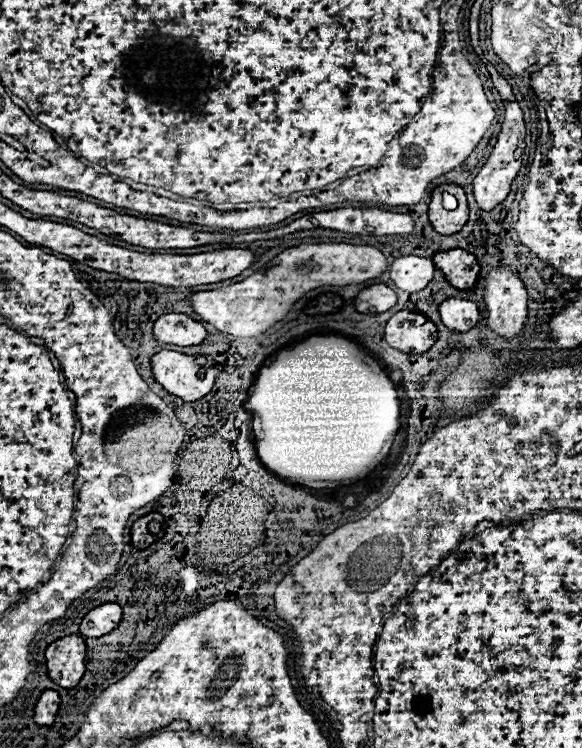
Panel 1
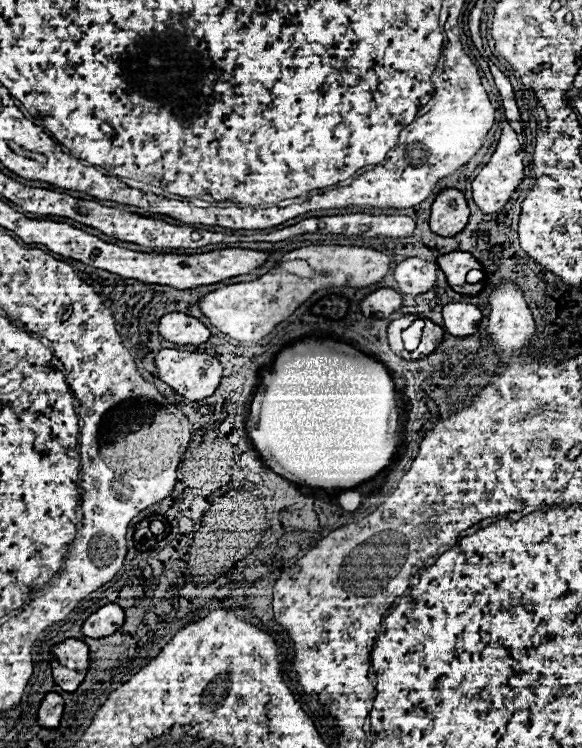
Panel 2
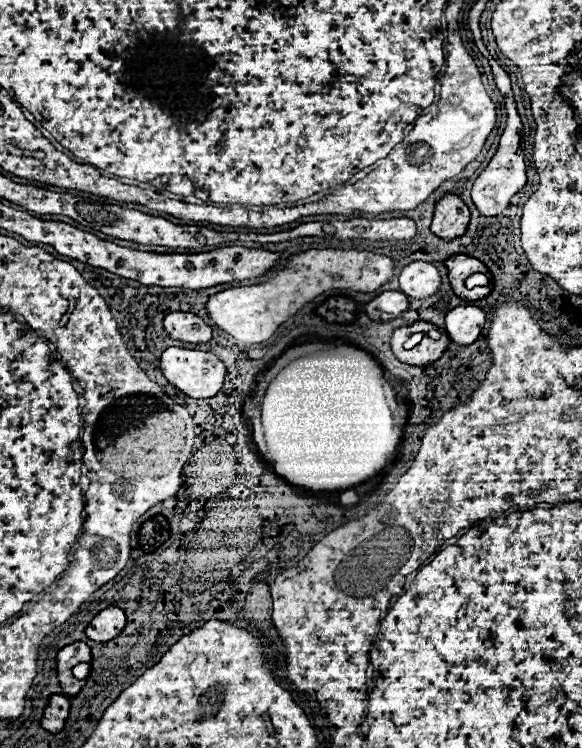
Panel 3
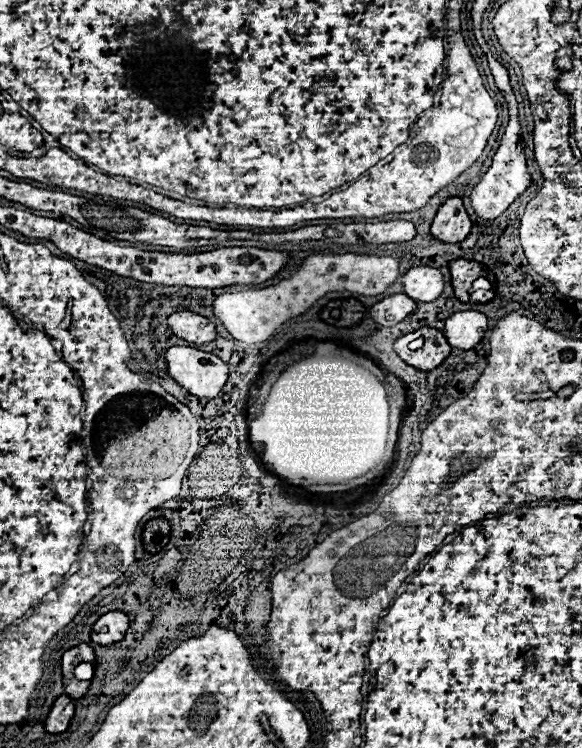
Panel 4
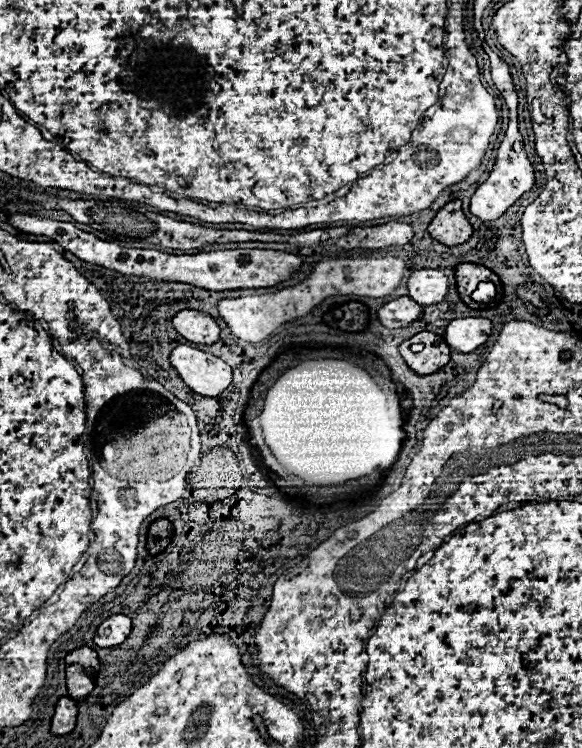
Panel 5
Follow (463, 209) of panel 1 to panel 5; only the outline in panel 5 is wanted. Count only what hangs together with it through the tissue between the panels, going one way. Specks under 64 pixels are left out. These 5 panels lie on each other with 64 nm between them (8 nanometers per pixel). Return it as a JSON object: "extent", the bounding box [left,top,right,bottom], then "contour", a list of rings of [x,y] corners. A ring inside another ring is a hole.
{"extent":[428,200,474,246],"contour":[[[460,200],[448,202],[436,214],[436,218],[430,222],[428,230],[434,240],[438,240],[440,244],[448,244],[448,246],[464,244],[466,240],[470,240],[470,236],[474,232],[472,224],[466,220],[466,216],[462,212]]]}

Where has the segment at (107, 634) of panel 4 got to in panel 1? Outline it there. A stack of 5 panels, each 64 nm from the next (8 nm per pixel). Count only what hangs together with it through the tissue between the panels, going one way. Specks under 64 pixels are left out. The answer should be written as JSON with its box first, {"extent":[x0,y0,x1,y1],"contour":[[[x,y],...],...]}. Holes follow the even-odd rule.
{"extent":[80,602,122,638],"contour":[[[114,602],[102,604],[92,608],[82,624],[80,624],[80,634],[88,636],[88,638],[100,638],[104,634],[110,634],[122,620],[122,608]]]}

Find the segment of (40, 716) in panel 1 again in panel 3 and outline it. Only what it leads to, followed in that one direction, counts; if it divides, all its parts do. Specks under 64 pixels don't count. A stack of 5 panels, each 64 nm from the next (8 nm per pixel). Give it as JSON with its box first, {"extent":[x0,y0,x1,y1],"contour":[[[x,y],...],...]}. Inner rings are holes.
{"extent":[42,694,70,732],"contour":[[[54,694],[44,710],[44,718],[42,718],[42,728],[48,732],[60,732],[64,728],[64,722],[70,714],[70,700],[62,694]]]}

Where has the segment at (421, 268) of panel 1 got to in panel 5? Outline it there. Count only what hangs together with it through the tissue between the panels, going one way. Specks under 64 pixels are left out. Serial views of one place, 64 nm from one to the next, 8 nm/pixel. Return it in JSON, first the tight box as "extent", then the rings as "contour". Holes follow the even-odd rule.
{"extent":[408,270,448,306],"contour":[[[416,270],[408,278],[408,296],[422,304],[432,306],[444,302],[448,294],[448,278],[442,270]]]}

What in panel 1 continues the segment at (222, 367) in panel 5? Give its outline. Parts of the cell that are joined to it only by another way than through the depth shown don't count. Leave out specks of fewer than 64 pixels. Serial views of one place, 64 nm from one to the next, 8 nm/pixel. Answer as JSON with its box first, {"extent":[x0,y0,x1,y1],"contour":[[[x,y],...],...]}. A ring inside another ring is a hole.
{"extent":[152,350,218,402],"contour":[[[160,350],[152,356],[152,372],[158,384],[184,402],[196,402],[214,388],[218,368],[212,356]]]}

